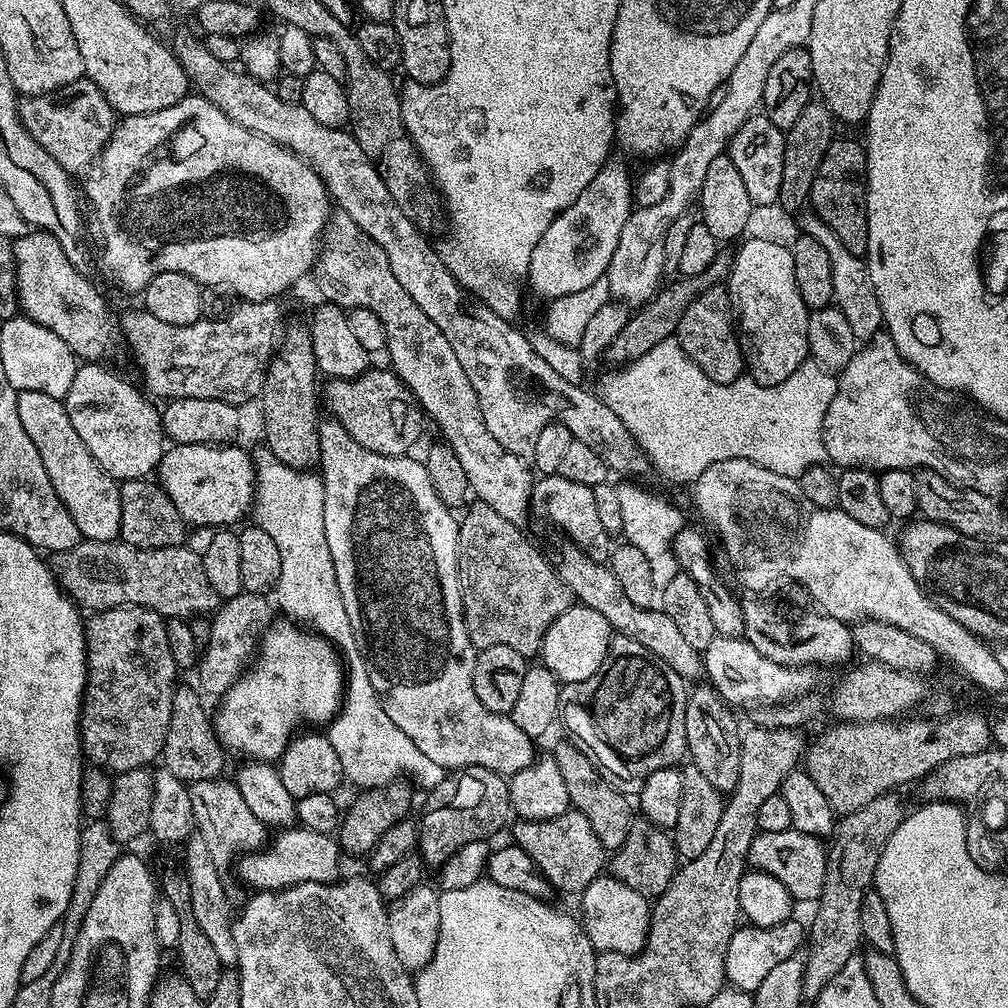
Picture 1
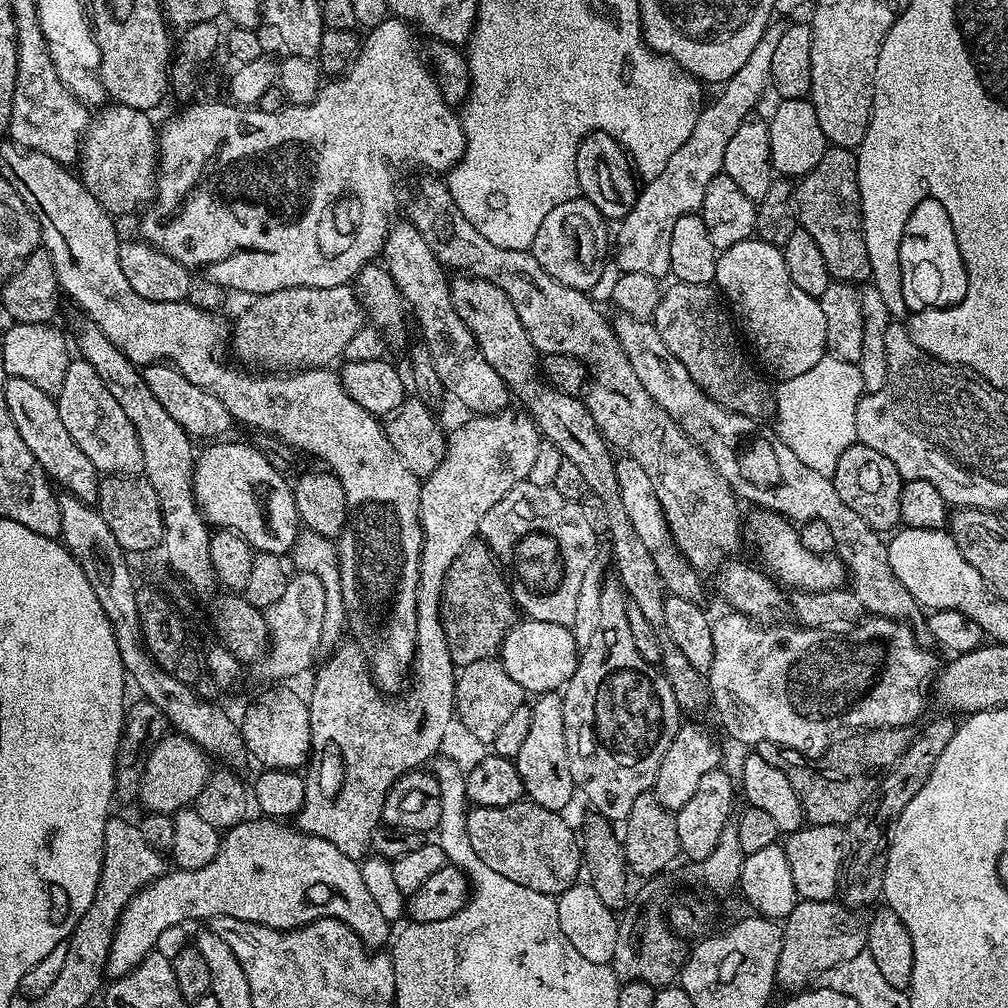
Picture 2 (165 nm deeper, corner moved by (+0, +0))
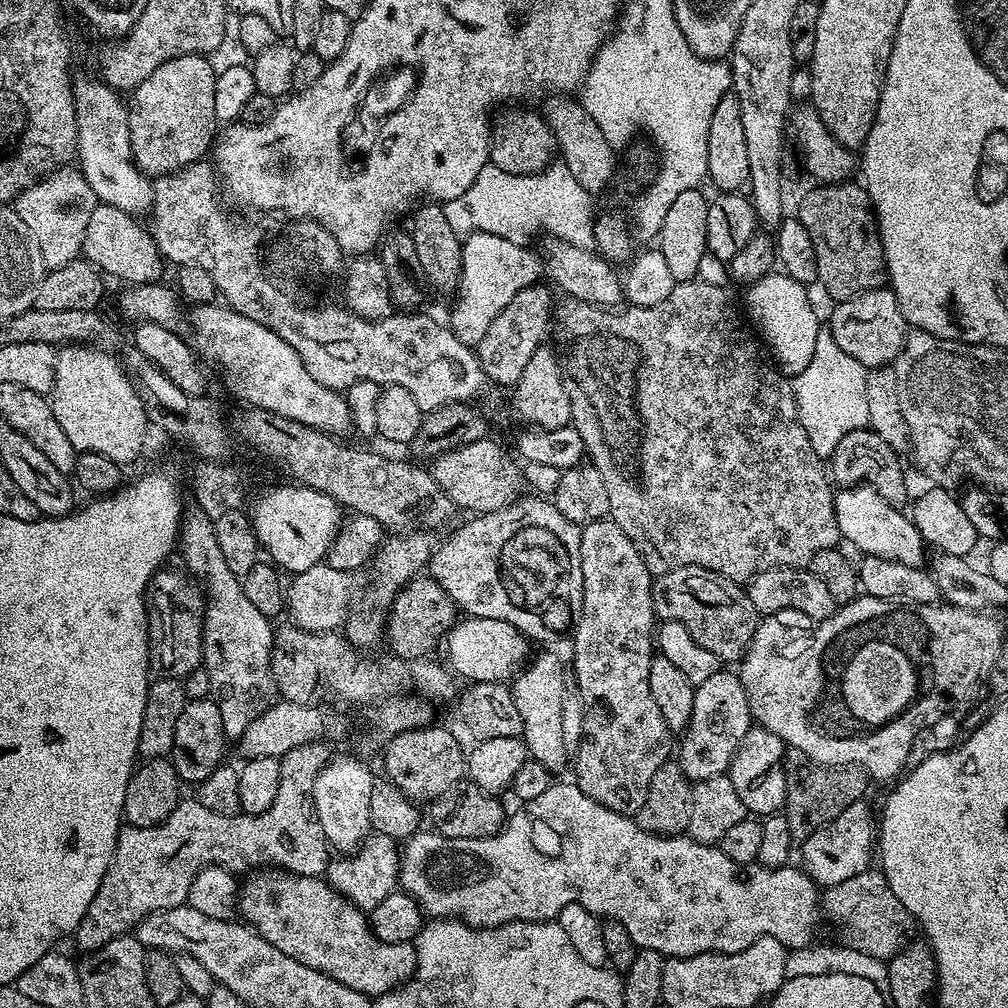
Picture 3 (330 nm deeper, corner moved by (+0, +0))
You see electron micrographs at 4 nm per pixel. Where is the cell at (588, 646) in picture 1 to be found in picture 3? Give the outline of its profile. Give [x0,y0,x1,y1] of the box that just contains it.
[446,618,530,684]

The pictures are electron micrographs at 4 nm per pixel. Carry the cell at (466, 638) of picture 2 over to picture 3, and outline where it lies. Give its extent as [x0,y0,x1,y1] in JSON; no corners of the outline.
[386,574,454,662]

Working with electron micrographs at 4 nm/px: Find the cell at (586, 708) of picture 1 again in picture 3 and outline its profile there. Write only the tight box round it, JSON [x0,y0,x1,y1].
[570,518,670,814]

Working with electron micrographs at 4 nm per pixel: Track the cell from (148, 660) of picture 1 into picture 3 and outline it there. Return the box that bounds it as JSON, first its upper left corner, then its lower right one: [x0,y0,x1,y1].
[144,572,206,681]

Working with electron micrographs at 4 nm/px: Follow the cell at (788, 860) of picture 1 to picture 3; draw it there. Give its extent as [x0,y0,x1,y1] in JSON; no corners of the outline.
[802,799,878,889]

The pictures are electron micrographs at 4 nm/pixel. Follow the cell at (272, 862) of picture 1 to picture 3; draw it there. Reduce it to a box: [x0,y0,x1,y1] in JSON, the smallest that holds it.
[238,866,416,998]

